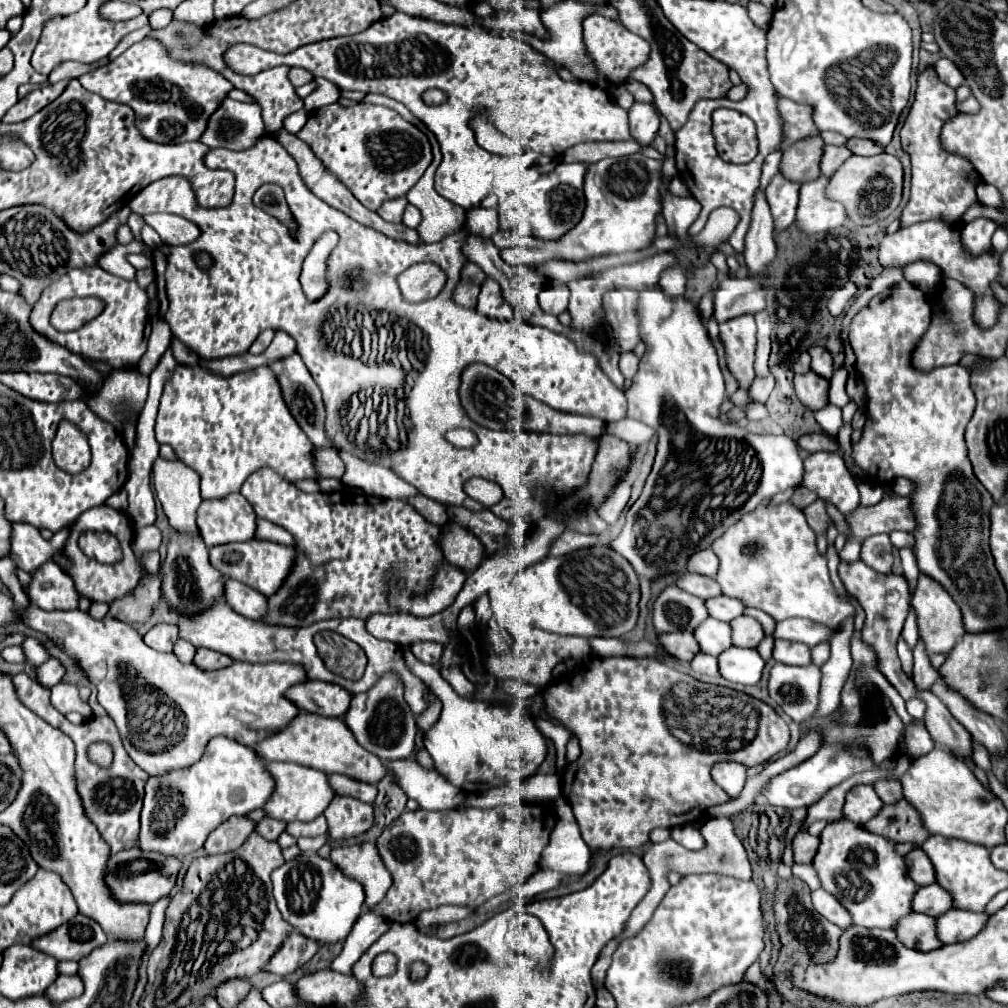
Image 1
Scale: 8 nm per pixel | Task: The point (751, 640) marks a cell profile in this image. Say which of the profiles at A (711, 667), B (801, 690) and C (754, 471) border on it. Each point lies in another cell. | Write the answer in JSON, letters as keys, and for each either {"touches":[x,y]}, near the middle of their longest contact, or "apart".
{"A":"apart","B":"apart","C":"apart"}

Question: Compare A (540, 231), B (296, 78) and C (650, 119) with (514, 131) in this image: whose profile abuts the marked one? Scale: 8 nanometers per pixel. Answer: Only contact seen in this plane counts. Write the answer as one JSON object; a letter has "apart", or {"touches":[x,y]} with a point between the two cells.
{"A":{"touches":[527,208]},"B":{"touches":[306,69]},"C":{"touches":[628,123]}}

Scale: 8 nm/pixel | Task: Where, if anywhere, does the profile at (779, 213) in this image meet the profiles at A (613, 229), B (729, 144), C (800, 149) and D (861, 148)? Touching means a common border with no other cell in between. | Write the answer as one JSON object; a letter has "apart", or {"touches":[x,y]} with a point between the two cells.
{"A":"apart","B":"apart","C":{"touches":[789,179]},"D":"apart"}

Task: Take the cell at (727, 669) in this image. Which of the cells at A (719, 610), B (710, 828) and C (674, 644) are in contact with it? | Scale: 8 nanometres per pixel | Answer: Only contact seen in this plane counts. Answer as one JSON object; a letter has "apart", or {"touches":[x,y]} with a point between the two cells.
{"A":"apart","B":"apart","C":"apart"}

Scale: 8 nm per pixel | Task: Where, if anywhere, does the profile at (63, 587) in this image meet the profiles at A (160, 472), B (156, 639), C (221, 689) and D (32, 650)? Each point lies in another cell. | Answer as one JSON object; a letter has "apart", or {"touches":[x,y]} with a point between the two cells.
{"A":"apart","B":"apart","C":{"touches":[52,610]},"D":"apart"}

